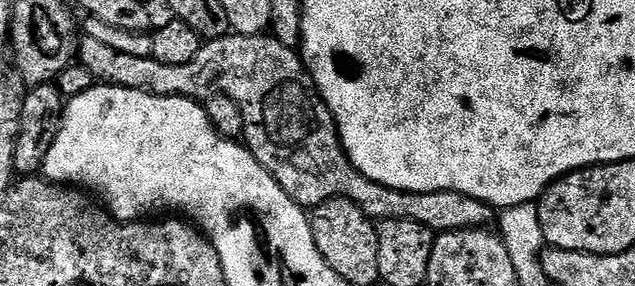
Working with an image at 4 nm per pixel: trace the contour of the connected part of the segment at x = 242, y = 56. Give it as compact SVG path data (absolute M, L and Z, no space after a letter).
M229 32L228 36L222 39L214 39L213 41L204 41L201 44L198 55L194 55L194 59L190 59L190 63L186 63L182 67L170 67L168 63L158 63L152 57L139 57L138 55L126 55L122 51L114 51L114 47L110 47L107 43L102 43L93 37L84 37L78 45L78 61L79 64L86 67L86 71L90 71L90 75L94 75L97 82L106 85L117 85L123 89L133 89L134 91L142 91L150 95L158 95L159 97L191 97L193 99L207 99L214 96L229 97L234 99L234 103L238 103L238 111L242 111L242 119L244 120L244 132L242 134L243 144L254 155L254 159L258 159L258 163L262 163L262 167L266 167L266 171L270 171L270 175L277 181L286 191L286 195L290 195L290 199L294 199L302 207L315 207L326 203L335 197L342 199L350 199L358 207L362 207L365 215L374 222L381 221L413 221L419 225L424 225L427 229L431 229L433 233L439 235L441 233L449 233L450 231L458 231L459 229L483 229L491 226L494 221L493 206L488 205L485 201L474 199L470 195L462 195L458 191L434 191L433 193L407 193L401 189L391 189L382 183L374 183L374 179L366 179L366 175L362 175L362 171L358 171L354 167L354 163L350 163L350 159L346 155L344 145L340 141L340 135L336 132L336 120L332 118L332 113L326 107L326 103L321 99L320 93L316 90L316 84L312 82L312 77L308 74L308 70L304 68L304 58L296 49L286 47L286 43L278 43L278 39L271 35L244 35L236 32Z

